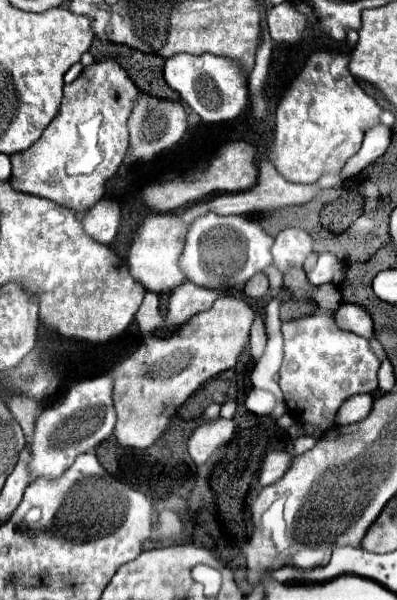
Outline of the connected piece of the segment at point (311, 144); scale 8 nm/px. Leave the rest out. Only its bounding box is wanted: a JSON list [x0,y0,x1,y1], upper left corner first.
[272,51,380,183]

